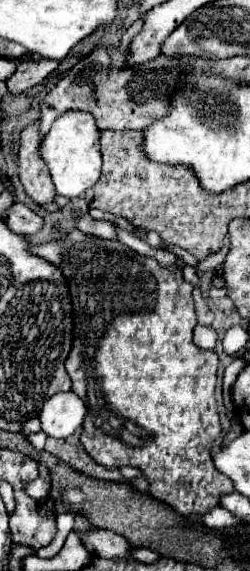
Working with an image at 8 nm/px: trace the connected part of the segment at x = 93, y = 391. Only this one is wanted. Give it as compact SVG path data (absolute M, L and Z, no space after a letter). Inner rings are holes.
M74 229L72 233L64 235L58 241L46 243L46 245L32 245L30 249L34 255L44 257L46 261L54 263L62 269L64 277L70 283L72 293L72 307L74 307L74 343L72 351L66 359L66 371L72 379L72 391L84 401L88 415L84 421L84 431L80 437L80 443L84 445L86 453L98 461L100 465L106 465L106 469L118 469L118 467L138 467L144 471L146 479L150 481L150 493L158 497L160 501L166 501L172 505L180 515L192 517L192 515L206 515L208 509L214 509L218 505L218 497L222 497L222 491L234 491L232 481L220 473L214 467L210 449L212 443L220 437L220 419L216 411L216 399L214 399L214 385L216 385L216 369L218 369L218 355L214 351L206 351L194 345L192 341L192 329L196 327L196 313L194 313L194 301L192 301L192 285L182 279L182 269L164 269L158 265L156 259L138 255L136 251L124 247L118 241L104 241L90 235L84 235L82 231Z

